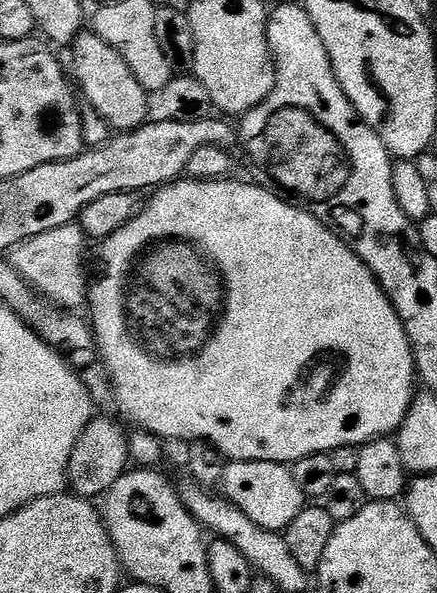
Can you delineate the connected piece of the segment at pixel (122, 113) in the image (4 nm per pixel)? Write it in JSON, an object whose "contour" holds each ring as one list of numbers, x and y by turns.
{"contour":[[93,31,80,33,73,42,74,49,75,54,72,55,71,61,75,64,73,77,77,82,78,92,90,105,97,107,97,111,101,111,101,115,112,130,130,131,146,125,149,120,147,114,149,95,141,87,141,83,137,83,125,59,121,59,121,55,117,55,117,51,113,51,113,47,109,47]]}

